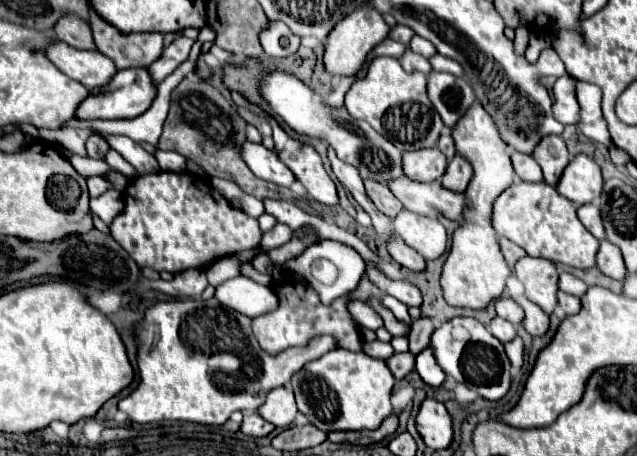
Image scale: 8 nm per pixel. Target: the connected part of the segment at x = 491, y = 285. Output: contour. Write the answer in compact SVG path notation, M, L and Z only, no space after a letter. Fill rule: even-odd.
M473 105L469 113L453 127L453 139L457 153L461 153L473 165L473 181L469 183L465 195L473 207L465 209L465 219L461 227L453 233L451 251L443 265L441 289L447 305L467 307L467 309L485 309L491 301L499 299L505 289L505 279L511 275L503 253L497 243L497 235L491 227L493 201L513 183L515 171L509 159L509 147L501 141L497 127L489 113L481 105Z

